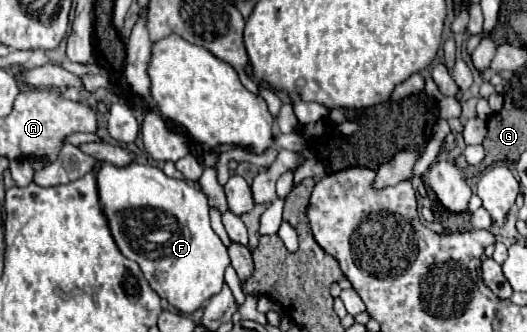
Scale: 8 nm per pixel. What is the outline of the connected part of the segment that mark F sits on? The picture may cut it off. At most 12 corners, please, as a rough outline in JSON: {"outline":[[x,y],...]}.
{"outline":[[96,167],[110,233],[182,313],[224,285],[206,195],[160,167]]}

